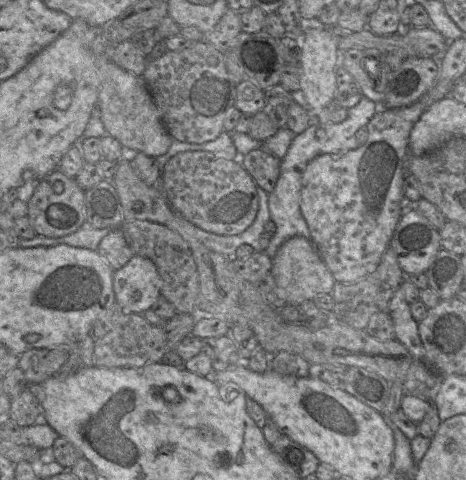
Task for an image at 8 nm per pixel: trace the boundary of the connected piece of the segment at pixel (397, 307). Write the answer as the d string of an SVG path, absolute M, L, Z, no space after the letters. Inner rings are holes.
M396 297L389 312L395 328L396 340L403 344L415 360L424 360L425 349L419 335L419 323L409 315L407 306Z

